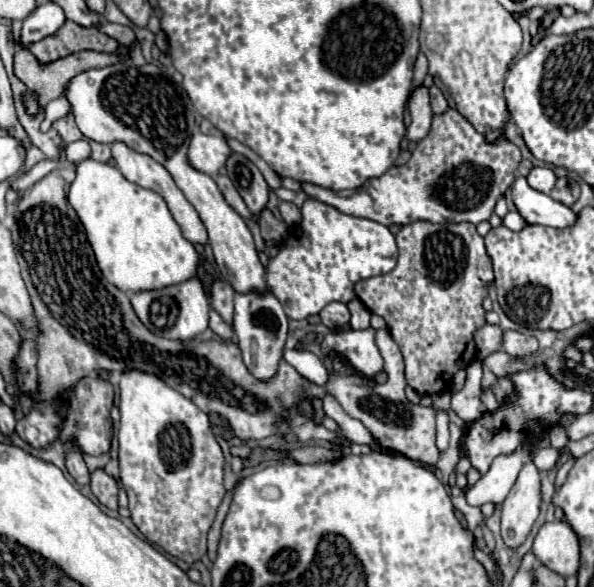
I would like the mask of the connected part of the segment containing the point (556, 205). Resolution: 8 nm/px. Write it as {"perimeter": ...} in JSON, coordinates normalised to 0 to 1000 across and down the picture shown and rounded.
{"perimeter":[[[870,302],[864,312],[864,346],[891,383],[901,380],[921,387],[955,387],[961,376],[968,376],[968,363],[958,353],[911,325],[894,322],[884,302]]]}

